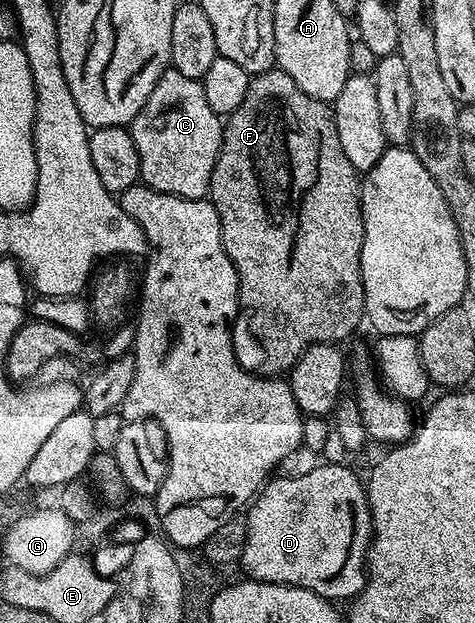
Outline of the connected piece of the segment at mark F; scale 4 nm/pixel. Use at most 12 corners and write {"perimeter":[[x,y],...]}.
{"perimeter":[[250,78],[209,182],[233,352],[288,373],[365,314],[332,106]]}

